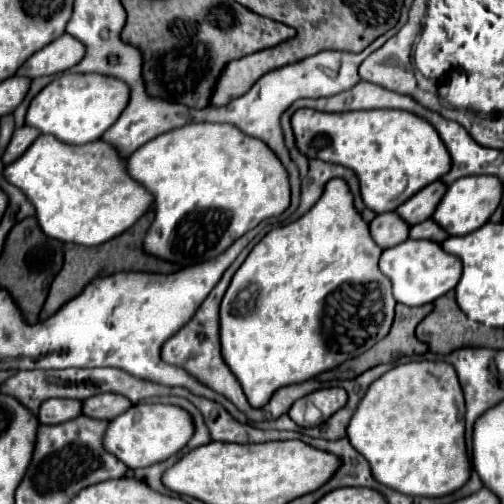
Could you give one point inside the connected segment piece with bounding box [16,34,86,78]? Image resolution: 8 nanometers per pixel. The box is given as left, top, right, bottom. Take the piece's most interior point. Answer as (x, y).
(61, 54)

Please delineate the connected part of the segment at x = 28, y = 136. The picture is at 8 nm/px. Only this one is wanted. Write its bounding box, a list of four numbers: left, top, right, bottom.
[2,126,40,166]

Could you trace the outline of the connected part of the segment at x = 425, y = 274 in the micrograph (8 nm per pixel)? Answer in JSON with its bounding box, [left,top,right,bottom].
[380,238,462,306]

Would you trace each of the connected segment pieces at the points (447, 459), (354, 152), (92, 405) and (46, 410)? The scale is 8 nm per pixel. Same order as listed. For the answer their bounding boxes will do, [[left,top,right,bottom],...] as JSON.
[[350,362,472,496],[292,108,452,214],[84,394,132,420],[38,398,82,424]]

